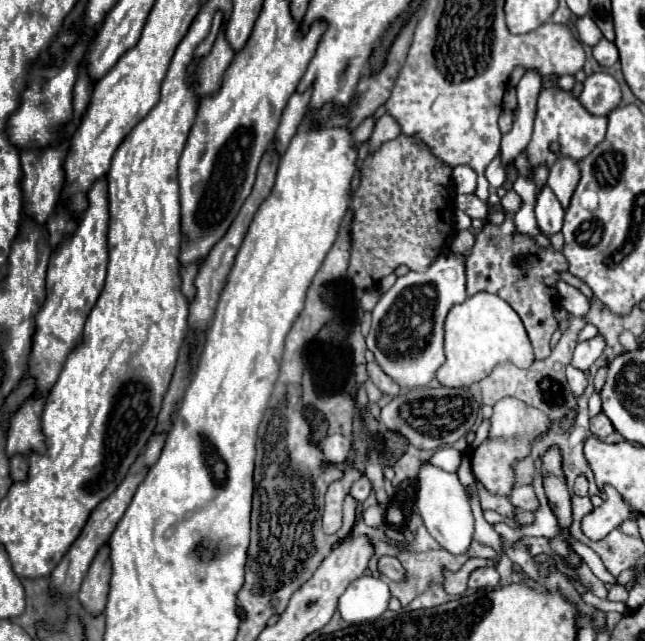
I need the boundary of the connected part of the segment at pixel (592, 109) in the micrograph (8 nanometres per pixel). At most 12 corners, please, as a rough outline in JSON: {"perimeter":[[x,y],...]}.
{"perimeter":[[609,73],[585,79],[579,101],[593,115],[609,115],[621,103]]}

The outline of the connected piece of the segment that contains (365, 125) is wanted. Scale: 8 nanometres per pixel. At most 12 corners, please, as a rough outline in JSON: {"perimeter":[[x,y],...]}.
{"perimeter":[[373,117],[355,129],[353,143],[355,147],[361,147],[369,141],[373,131]]}

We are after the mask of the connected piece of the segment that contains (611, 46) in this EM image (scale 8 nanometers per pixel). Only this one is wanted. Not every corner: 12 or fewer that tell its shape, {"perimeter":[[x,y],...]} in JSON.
{"perimeter":[[605,37],[593,47],[593,57],[611,67],[619,59],[617,45]]}

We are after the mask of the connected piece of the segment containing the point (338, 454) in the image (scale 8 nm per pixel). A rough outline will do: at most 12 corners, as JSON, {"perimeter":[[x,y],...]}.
{"perimeter":[[327,435],[321,443],[327,461],[341,465],[351,453],[351,439]]}

